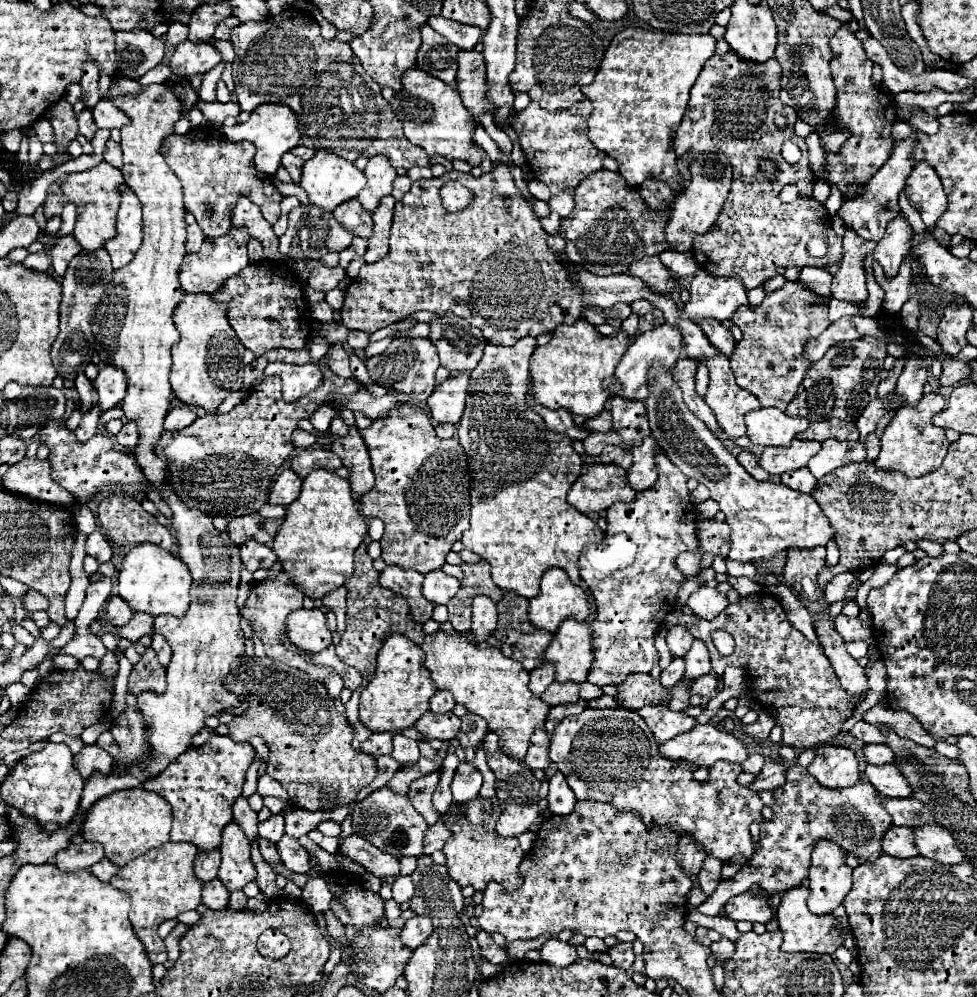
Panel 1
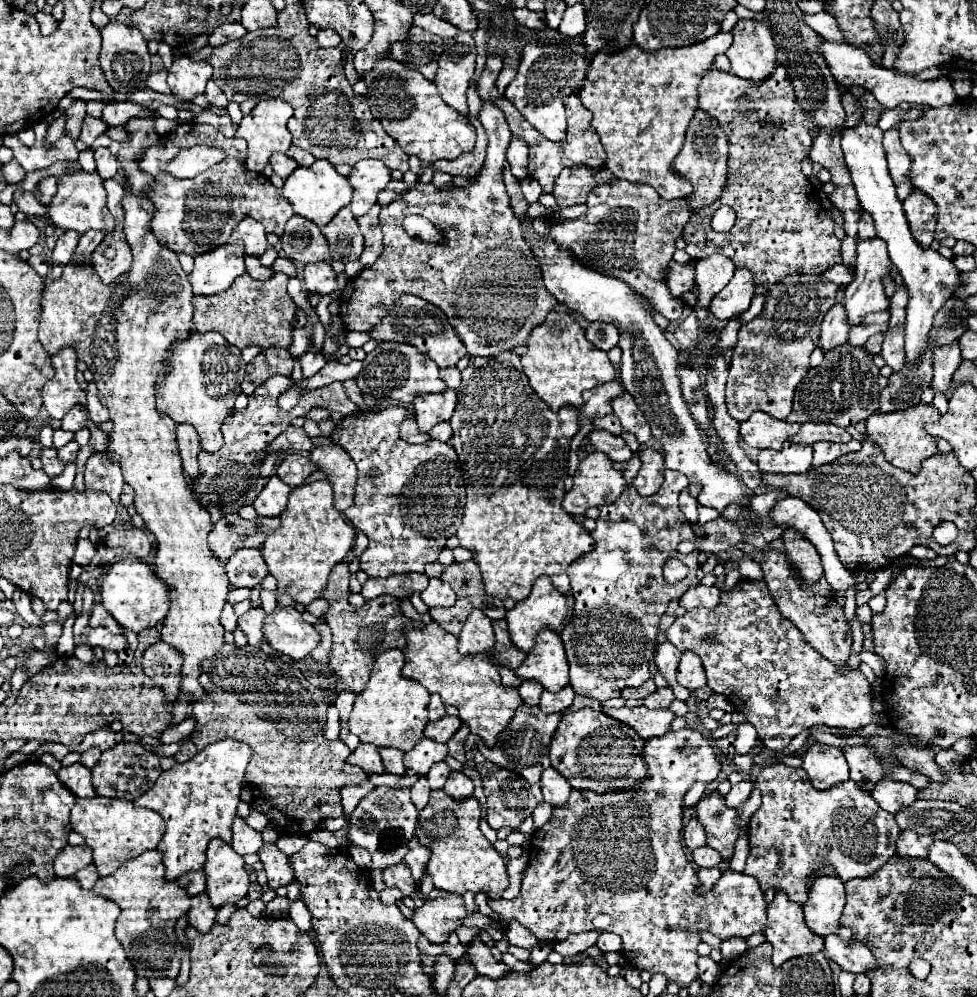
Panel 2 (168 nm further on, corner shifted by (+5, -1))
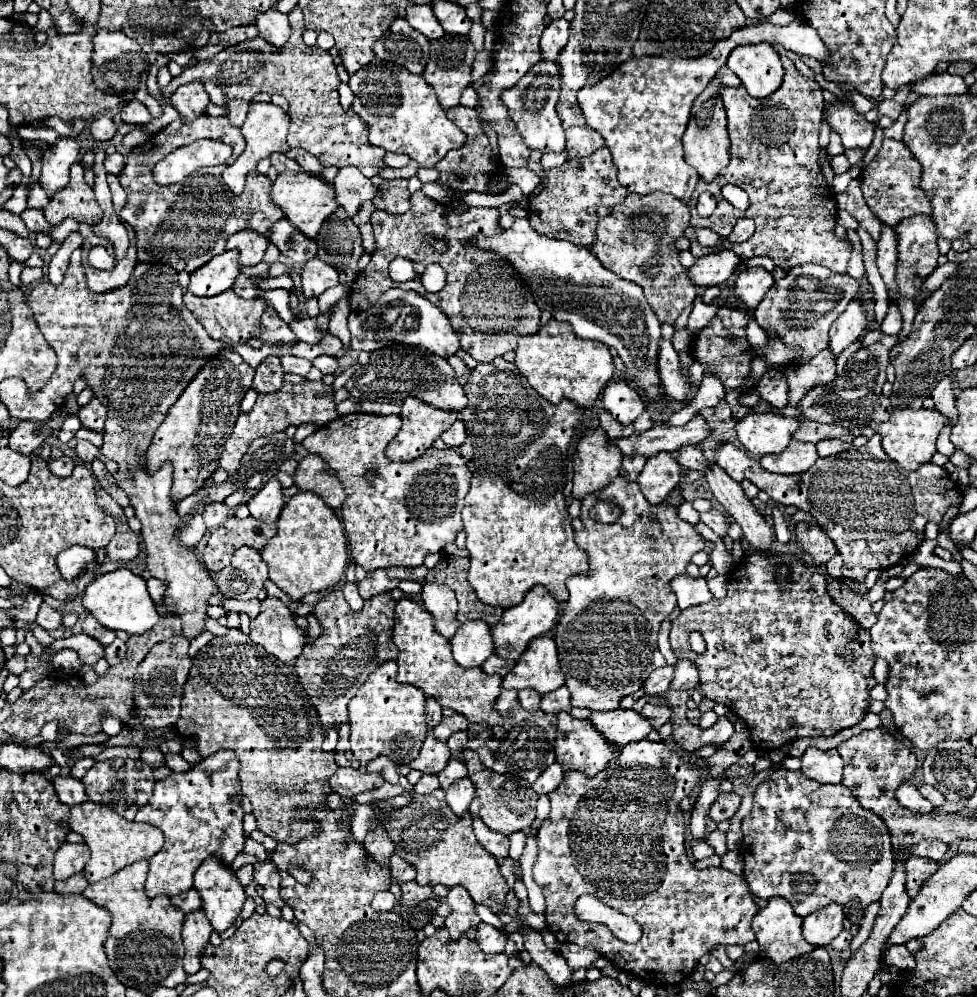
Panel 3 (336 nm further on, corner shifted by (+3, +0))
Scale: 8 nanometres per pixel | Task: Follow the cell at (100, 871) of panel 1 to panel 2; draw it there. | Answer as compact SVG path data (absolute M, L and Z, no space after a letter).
M90 864L90 866L82 868L82 870L78 870L78 874L74 874L74 878L78 880L78 884L80 884L82 888L92 890L92 886L94 886L94 884L96 884L96 880L98 880L96 866L94 866L94 864Z

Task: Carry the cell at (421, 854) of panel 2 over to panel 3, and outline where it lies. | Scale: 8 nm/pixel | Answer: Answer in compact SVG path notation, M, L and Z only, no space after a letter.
M396 853L390 857L390 871L392 871L392 879L398 881L398 883L412 881L412 879L416 877L414 865L410 865L406 859L402 859L402 857L396 855Z

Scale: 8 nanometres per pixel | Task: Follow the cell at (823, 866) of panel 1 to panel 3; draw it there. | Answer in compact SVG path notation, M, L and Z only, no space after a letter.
M840 903L826 905L816 913L804 917L804 937L816 947L826 947L844 929L844 907Z

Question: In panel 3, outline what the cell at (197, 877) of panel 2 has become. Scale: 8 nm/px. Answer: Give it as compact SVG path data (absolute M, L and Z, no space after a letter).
M192 887L190 891L184 891L184 893L180 893L180 895L174 895L172 897L172 903L176 905L176 907L180 907L184 913L190 913L190 911L194 911L194 909L198 909L200 905L202 905L202 901L200 901L200 893Z

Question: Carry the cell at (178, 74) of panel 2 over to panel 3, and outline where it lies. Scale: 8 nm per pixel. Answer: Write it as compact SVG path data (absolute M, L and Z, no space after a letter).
M192 81L186 85L180 85L174 93L172 93L172 105L180 111L182 121L192 121L200 115L204 115L208 101L208 93L204 91L202 81Z

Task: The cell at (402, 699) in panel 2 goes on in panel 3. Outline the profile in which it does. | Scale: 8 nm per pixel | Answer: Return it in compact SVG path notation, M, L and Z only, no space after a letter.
M384 661L360 687L358 695L348 705L350 711L350 749L360 765L366 765L378 755L392 757L392 761L412 761L428 733L426 723L426 695L414 685L396 681L396 661Z

